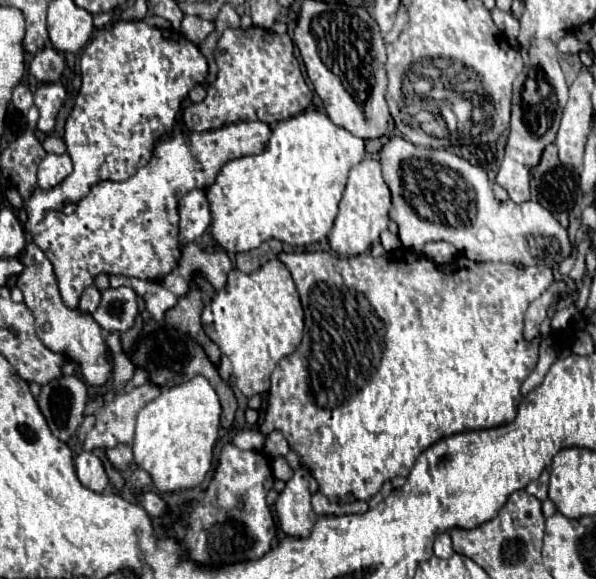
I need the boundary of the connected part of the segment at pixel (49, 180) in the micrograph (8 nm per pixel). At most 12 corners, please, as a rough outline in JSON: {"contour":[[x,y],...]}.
{"contour":[[47,155],[39,163],[39,189],[53,189],[71,171],[71,157]]}

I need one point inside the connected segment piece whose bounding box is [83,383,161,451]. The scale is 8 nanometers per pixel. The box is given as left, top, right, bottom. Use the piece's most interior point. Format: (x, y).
(115, 424)

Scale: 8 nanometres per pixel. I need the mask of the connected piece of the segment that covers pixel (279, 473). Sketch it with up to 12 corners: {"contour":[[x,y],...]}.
{"contour":[[285,457],[273,459],[275,479],[289,481],[293,471],[287,465]]}

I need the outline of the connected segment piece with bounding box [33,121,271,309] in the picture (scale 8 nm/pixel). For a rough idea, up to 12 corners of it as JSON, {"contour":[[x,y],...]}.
{"contour":[[235,123],[156,143],[121,183],[35,227],[65,305],[99,273],[161,281],[181,257],[177,201],[263,153]]}

